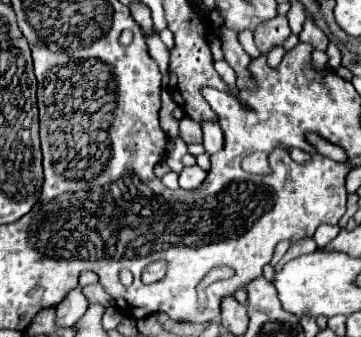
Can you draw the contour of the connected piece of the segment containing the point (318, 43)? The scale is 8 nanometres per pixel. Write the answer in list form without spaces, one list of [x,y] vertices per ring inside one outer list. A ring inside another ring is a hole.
[[[306,18],[304,28],[298,38],[300,38],[300,42],[312,44],[316,50],[326,50],[326,46],[328,46],[328,36],[316,26],[316,22],[312,18]]]

